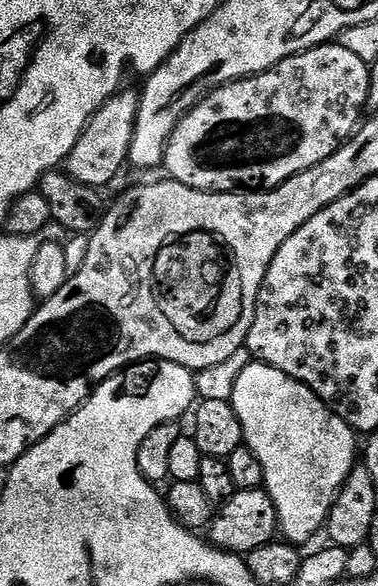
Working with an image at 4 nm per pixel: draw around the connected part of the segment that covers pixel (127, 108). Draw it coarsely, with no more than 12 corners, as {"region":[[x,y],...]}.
{"region":[[122,88],[86,123],[64,172],[98,191],[126,168],[141,103]]}

